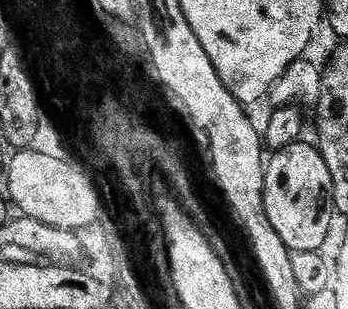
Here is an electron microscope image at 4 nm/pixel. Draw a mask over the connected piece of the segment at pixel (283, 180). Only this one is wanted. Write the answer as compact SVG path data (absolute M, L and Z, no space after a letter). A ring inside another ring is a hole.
M303 143L274 151L265 164L265 218L293 254L316 253L316 248L325 240L325 228L321 225L321 199L327 196L325 163L312 143Z

